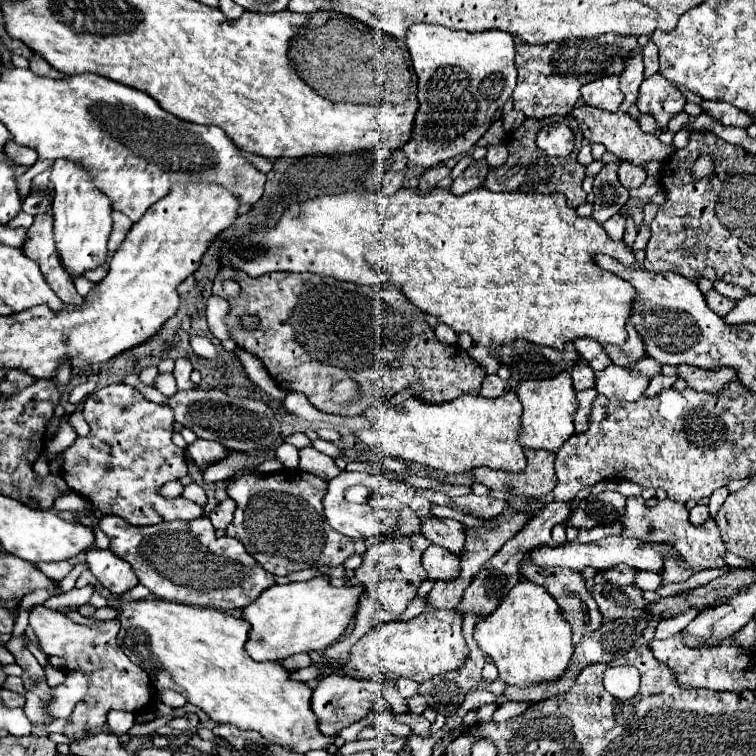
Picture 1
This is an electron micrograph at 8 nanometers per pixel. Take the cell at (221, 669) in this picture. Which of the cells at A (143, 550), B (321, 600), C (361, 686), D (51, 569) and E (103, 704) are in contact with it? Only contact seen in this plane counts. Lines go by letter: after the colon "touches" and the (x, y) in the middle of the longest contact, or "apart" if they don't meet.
A: touches (191, 604)
B: touches (248, 640)
C: touches (318, 718)
D: apart
E: touches (131, 660)

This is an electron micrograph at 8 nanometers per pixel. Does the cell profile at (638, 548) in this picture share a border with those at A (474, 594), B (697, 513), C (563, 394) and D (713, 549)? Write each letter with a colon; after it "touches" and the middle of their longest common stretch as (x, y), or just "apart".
A: touches (540, 545)
B: apart
C: apart
D: touches (655, 542)

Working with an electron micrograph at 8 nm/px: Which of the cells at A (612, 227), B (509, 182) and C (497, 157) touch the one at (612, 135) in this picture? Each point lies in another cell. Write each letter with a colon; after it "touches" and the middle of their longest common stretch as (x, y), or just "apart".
A: apart
B: touches (581, 133)
C: apart

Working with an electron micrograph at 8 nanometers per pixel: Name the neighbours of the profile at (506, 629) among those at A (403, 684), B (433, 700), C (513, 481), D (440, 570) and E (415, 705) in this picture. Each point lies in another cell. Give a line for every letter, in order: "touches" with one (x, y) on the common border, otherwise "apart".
A: apart
B: touches (484, 654)
C: apart
D: apart
E: apart

